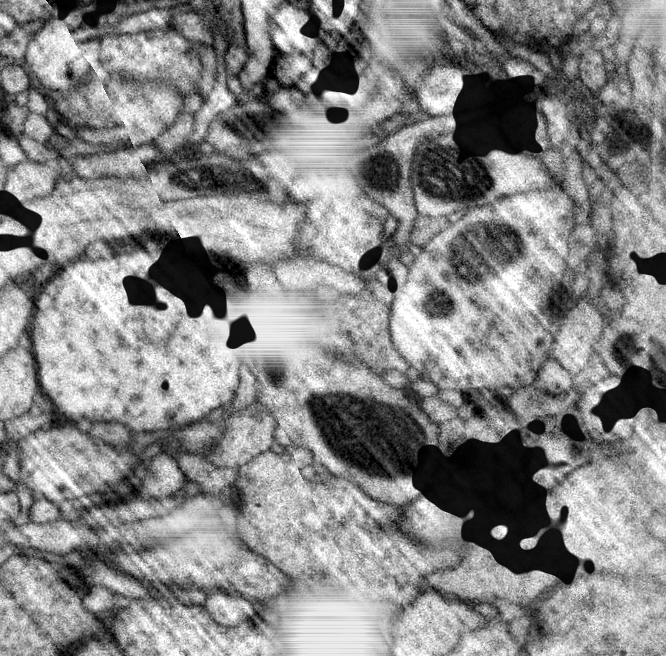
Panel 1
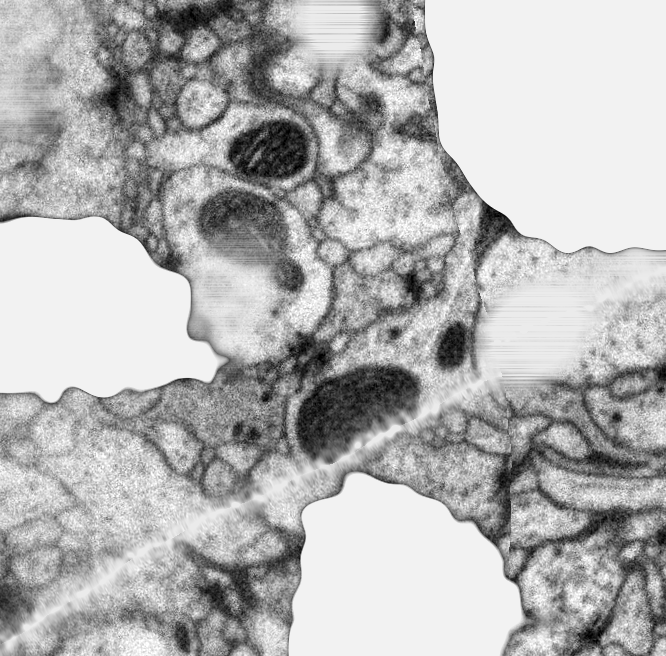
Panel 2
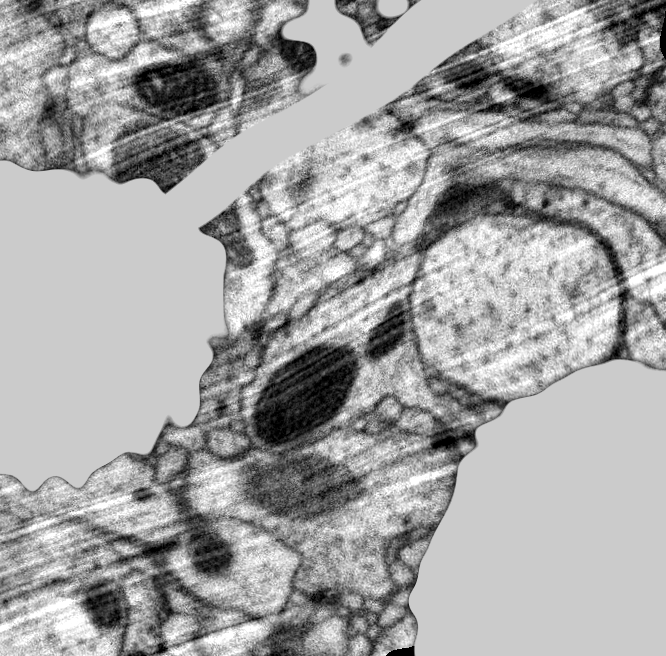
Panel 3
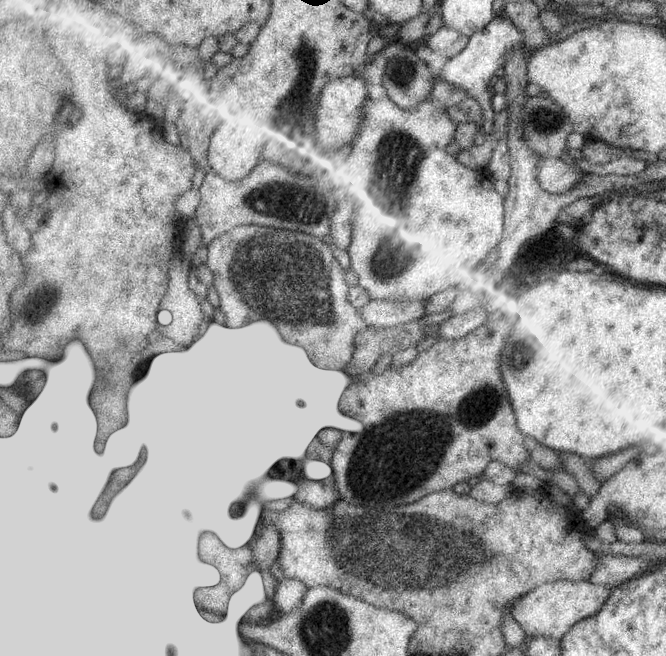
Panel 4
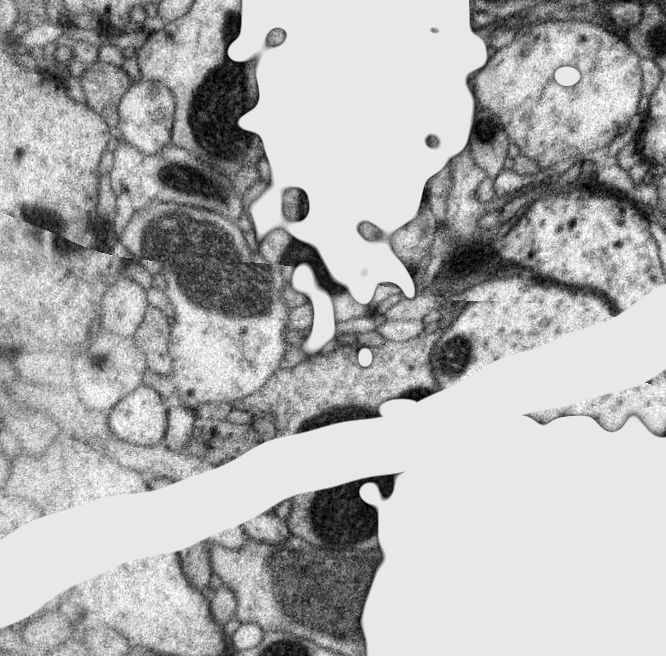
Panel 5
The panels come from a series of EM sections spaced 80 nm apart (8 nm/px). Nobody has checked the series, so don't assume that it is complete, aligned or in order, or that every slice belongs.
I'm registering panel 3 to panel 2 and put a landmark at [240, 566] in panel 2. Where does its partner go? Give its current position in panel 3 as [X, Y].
[164, 544]

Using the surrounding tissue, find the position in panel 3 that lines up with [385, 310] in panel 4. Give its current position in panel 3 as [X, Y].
[297, 247]

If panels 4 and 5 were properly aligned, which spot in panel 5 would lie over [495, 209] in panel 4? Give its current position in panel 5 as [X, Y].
[428, 224]

